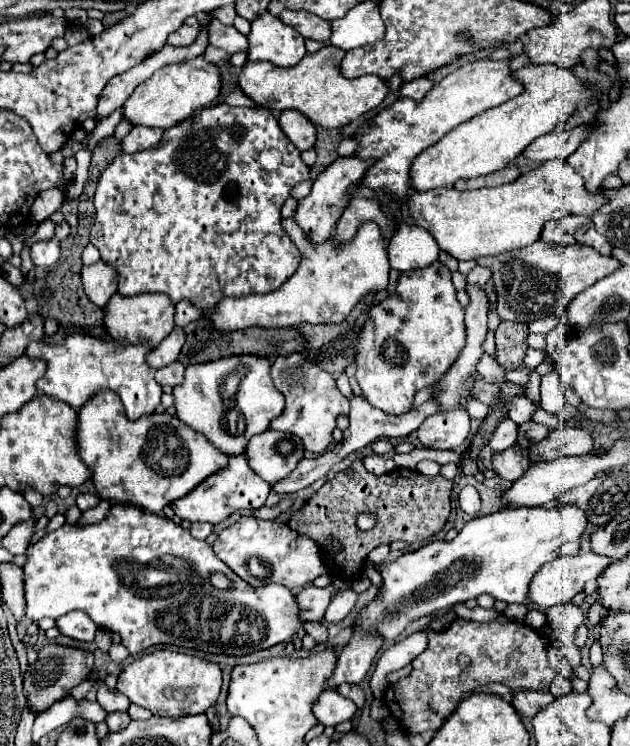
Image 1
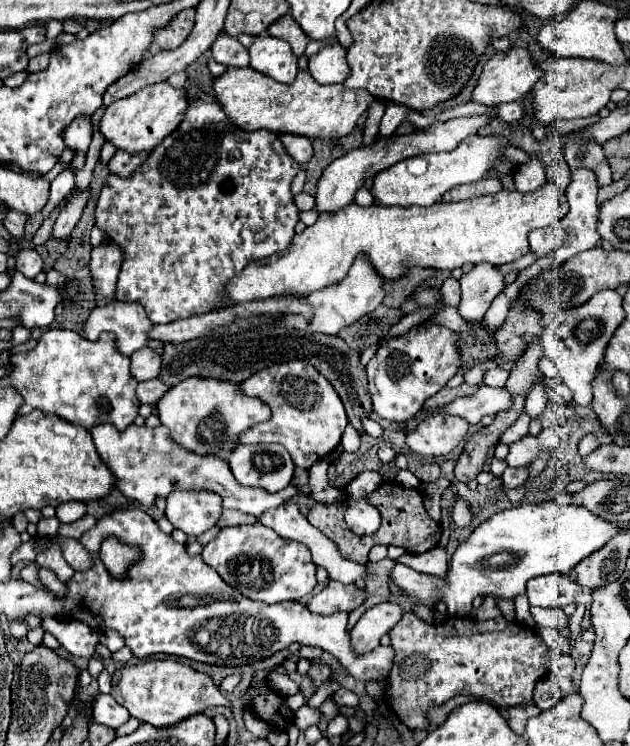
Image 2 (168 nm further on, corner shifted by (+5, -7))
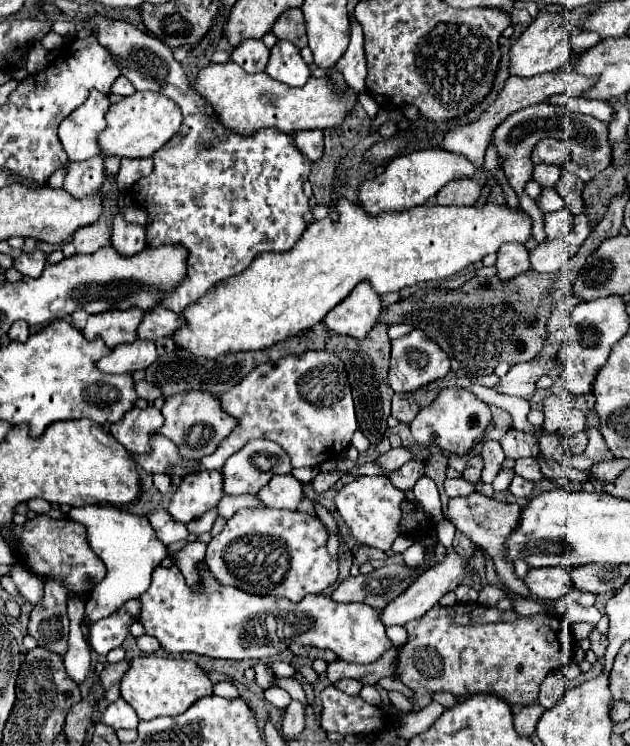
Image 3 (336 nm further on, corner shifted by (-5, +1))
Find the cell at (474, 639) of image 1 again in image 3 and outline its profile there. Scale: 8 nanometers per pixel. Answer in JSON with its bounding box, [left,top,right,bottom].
[396,603,574,709]

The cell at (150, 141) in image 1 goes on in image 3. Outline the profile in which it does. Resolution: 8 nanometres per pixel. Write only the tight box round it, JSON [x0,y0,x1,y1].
[118,159,152,191]

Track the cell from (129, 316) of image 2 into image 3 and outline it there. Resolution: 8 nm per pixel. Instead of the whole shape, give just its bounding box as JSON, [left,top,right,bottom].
[82,307,142,347]

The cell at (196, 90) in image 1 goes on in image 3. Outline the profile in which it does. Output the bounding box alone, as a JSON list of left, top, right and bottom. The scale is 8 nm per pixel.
[98,91,182,157]

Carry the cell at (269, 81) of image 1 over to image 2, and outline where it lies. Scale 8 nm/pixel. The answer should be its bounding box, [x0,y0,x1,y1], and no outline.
[214,67,374,139]

